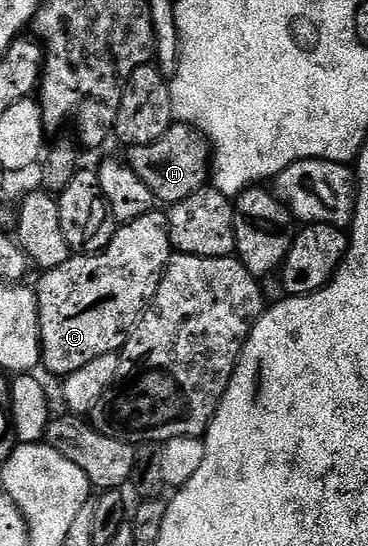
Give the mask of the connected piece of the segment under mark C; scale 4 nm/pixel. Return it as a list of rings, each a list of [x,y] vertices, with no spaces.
[[[160,209],[116,228],[103,250],[71,256],[59,268],[44,271],[41,283],[36,283],[41,360],[44,369],[53,374],[64,376],[83,368],[95,356],[118,353],[127,332],[145,313],[165,265],[175,253],[169,239],[169,215],[160,214]]]

